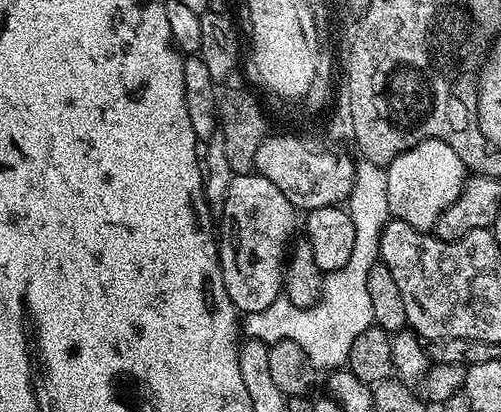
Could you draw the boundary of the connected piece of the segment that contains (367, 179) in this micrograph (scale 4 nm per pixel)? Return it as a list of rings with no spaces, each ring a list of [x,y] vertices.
[[[363,158],[356,162],[355,182],[346,209],[354,227],[354,245],[350,260],[342,268],[329,271],[323,282],[320,298],[310,307],[294,306],[287,295],[281,294],[261,312],[247,314],[241,319],[241,333],[247,338],[267,345],[292,340],[307,354],[315,369],[343,367],[348,360],[355,337],[374,324],[372,305],[367,289],[370,270],[380,255],[380,238],[385,224],[391,219],[387,199],[385,167]]]

